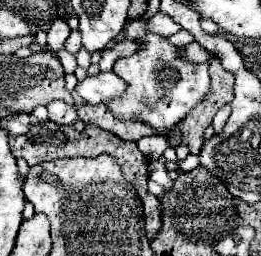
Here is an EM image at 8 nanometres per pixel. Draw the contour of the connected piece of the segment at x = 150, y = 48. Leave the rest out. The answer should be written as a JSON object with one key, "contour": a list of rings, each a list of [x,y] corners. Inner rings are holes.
{"contour":[[[137,19],[137,21],[129,21],[123,27],[123,41],[139,41],[139,49],[129,55],[129,57],[119,57],[113,65],[113,73],[119,75],[125,83],[127,89],[123,95],[119,95],[117,99],[109,99],[109,103],[103,103],[109,111],[113,111],[113,115],[121,121],[141,121],[141,123],[149,123],[149,127],[157,129],[157,131],[165,131],[165,127],[175,127],[181,119],[185,119],[185,115],[189,111],[193,111],[197,107],[197,103],[201,103],[209,91],[211,85],[211,77],[209,77],[209,65],[207,63],[193,63],[187,61],[181,55],[181,49],[175,47],[173,43],[169,43],[167,37],[161,37],[157,33],[149,33],[145,31],[147,27],[147,19]]]}

